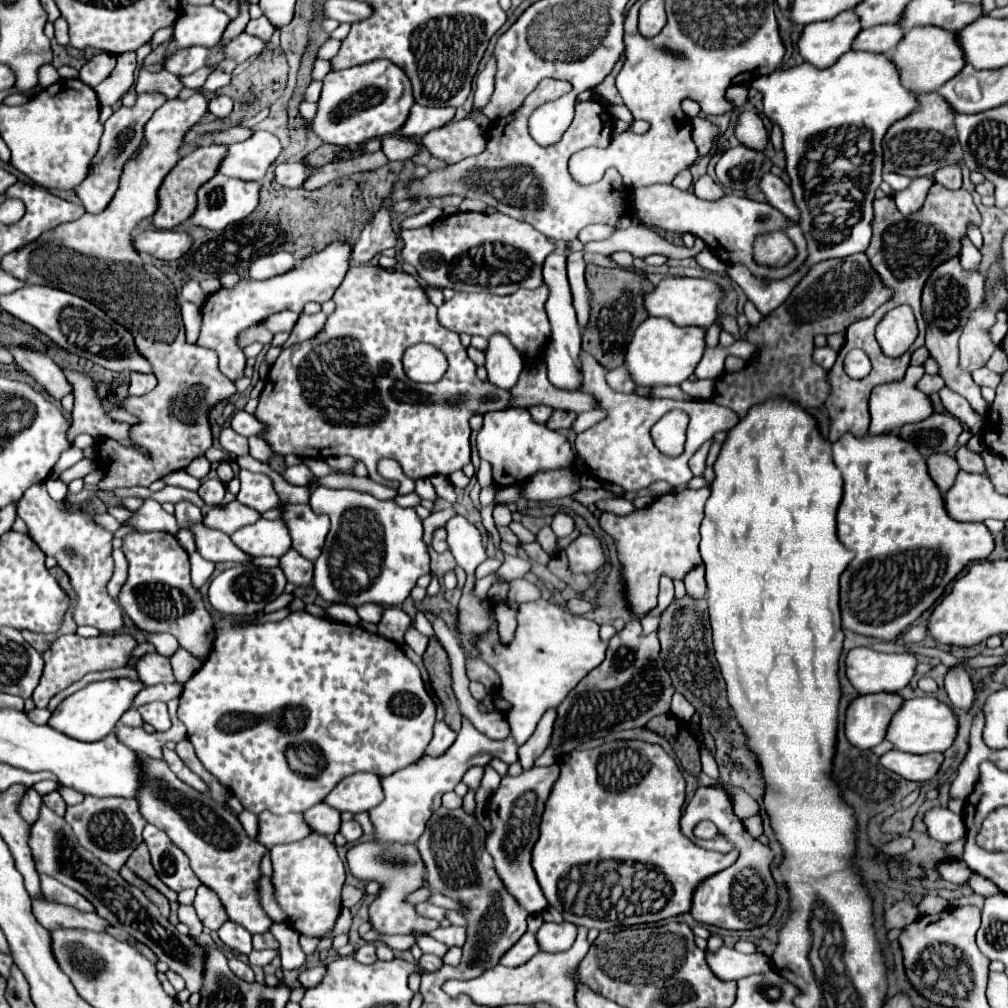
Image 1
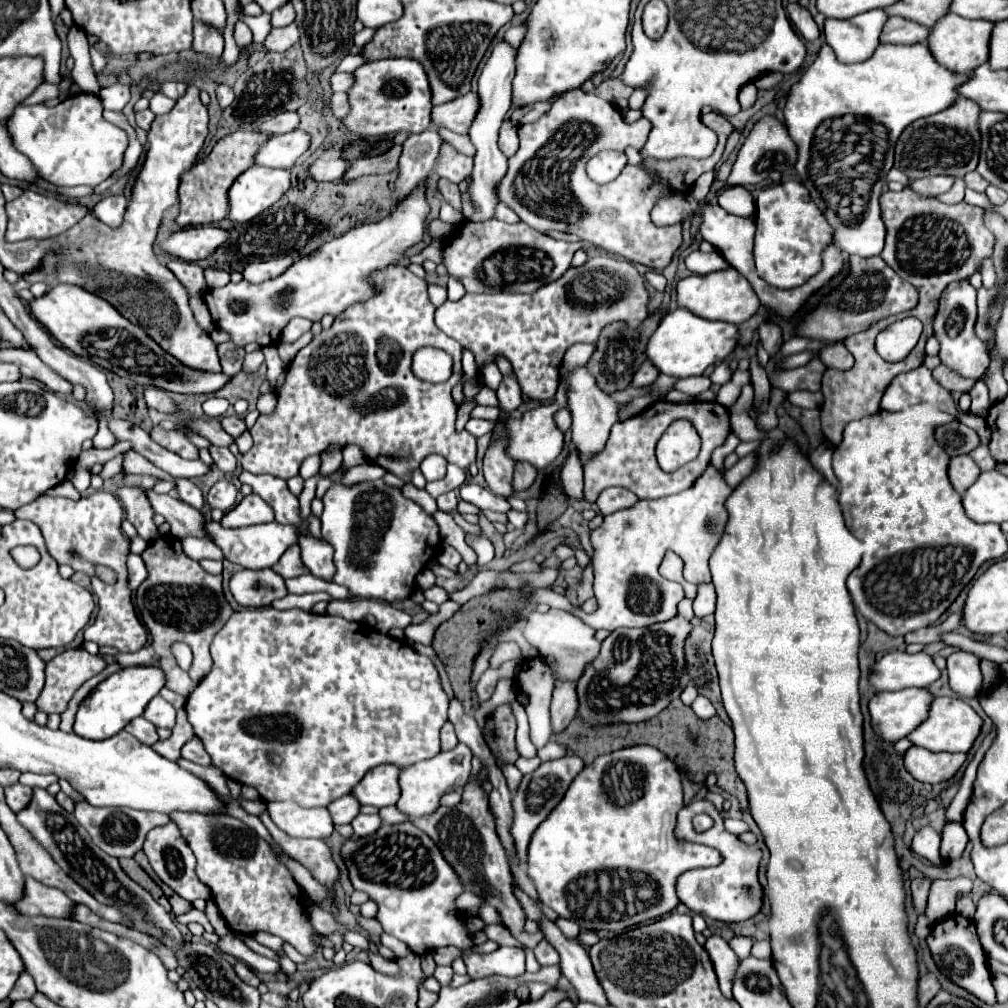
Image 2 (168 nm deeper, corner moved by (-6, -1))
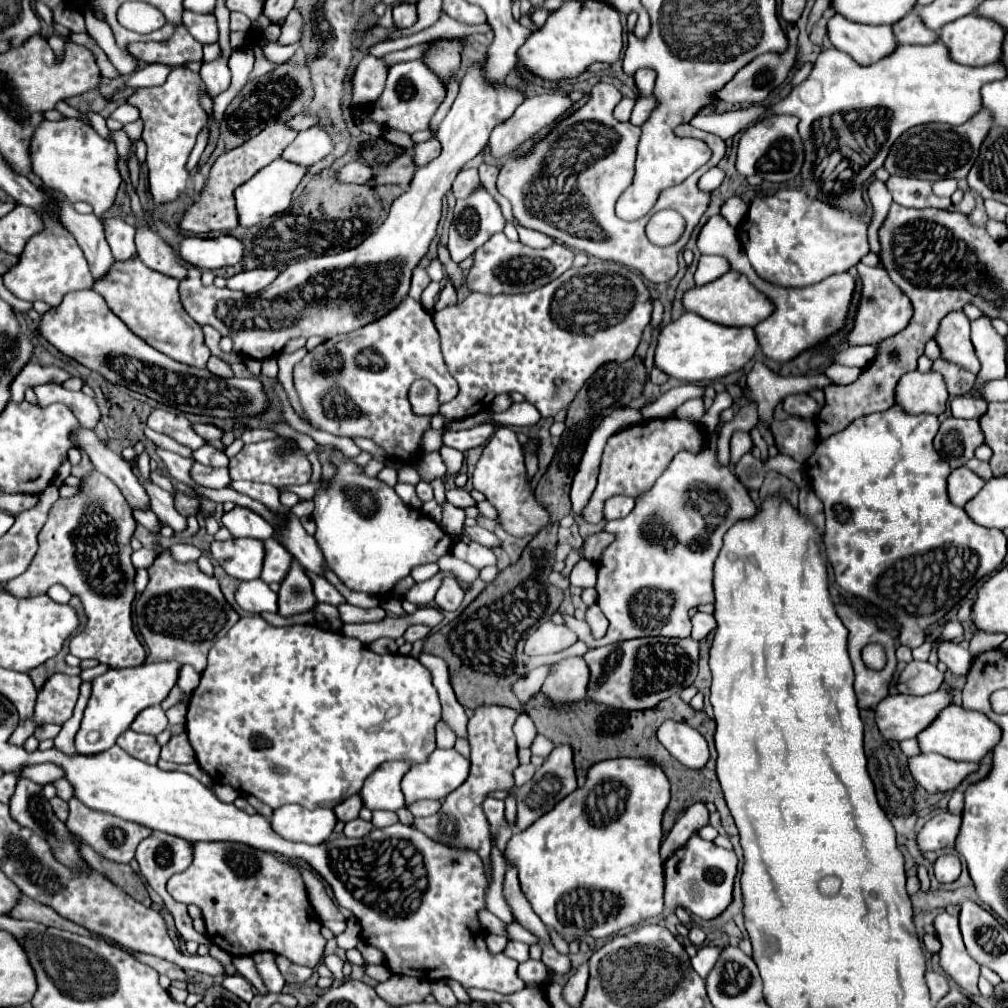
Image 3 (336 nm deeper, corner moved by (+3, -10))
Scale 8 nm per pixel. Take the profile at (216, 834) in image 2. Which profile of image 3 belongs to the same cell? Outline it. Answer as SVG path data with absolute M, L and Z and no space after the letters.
M193 843L195 859L189 869L173 875L167 881L167 891L179 903L195 903L207 927L207 937L227 951L229 955L253 955L259 951L269 951L285 955L291 963L317 967L323 959L325 939L321 935L321 919L315 913L307 897L307 887L303 883L301 871L293 865L279 861L269 853L259 853L249 845L235 843Z

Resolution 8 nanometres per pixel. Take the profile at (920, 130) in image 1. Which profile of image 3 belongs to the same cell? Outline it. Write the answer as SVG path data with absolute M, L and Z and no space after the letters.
M981 111L977 113L971 121L953 127L947 123L927 123L927 125L917 125L903 133L891 147L887 159L885 159L885 169L895 175L905 175L905 177L923 177L929 181L939 181L939 179L965 179L969 169L973 167L981 143L987 137L989 129L993 127L993 115L991 111Z

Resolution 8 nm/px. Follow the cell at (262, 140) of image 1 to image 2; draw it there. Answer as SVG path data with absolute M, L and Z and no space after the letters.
M302 130L268 138L254 156L254 166L268 168L292 168L294 162L308 150L310 136Z

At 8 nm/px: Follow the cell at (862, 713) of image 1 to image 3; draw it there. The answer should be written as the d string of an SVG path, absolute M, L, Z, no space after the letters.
M939 689L923 697L889 695L887 701L881 701L875 709L875 719L883 737L903 741L927 729L951 701L953 693L949 689Z

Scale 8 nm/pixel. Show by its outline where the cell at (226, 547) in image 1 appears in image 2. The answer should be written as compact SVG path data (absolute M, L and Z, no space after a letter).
M148 490L148 498L152 500L152 508L156 514L164 516L166 522L170 524L170 534L176 538L210 538L206 532L206 518L192 506L184 504L182 500L170 498L168 494L154 494Z

